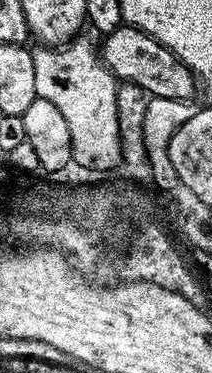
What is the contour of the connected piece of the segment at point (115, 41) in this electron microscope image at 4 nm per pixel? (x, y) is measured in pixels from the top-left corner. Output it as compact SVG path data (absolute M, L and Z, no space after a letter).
M123 24L117 26L111 34L105 35L100 45L102 62L118 80L138 84L146 90L150 98L168 98L190 100L194 90L196 94L196 79L194 73L182 63L179 58L164 44L160 44L150 34L136 27Z

